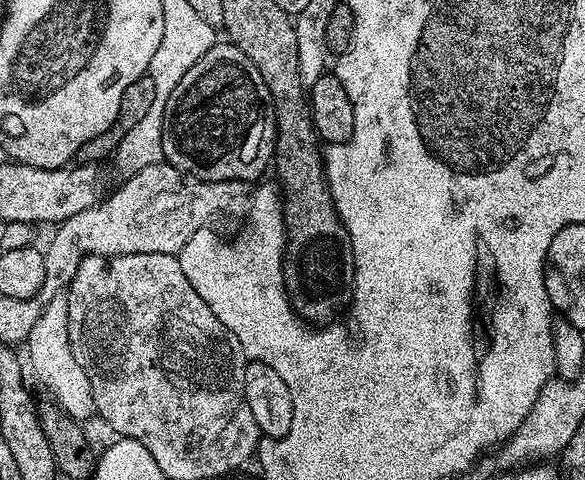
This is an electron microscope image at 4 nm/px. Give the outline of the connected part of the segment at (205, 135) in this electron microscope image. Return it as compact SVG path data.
M217 43L212 45L210 51L206 51L206 55L202 55L202 59L198 59L198 63L194 63L194 67L190 67L190 71L186 71L186 75L182 75L181 81L178 82L178 87L174 87L174 91L166 103L164 118L162 119L162 151L164 152L164 161L174 166L175 169L180 170L181 173L187 175L189 178L197 181L242 181L252 183L260 179L255 179L255 177L262 176L264 168L267 165L269 168L270 162L274 157L275 147L276 112L272 106L270 91L266 87L262 75L258 75L258 67L254 67L252 60L237 45L231 43Z

